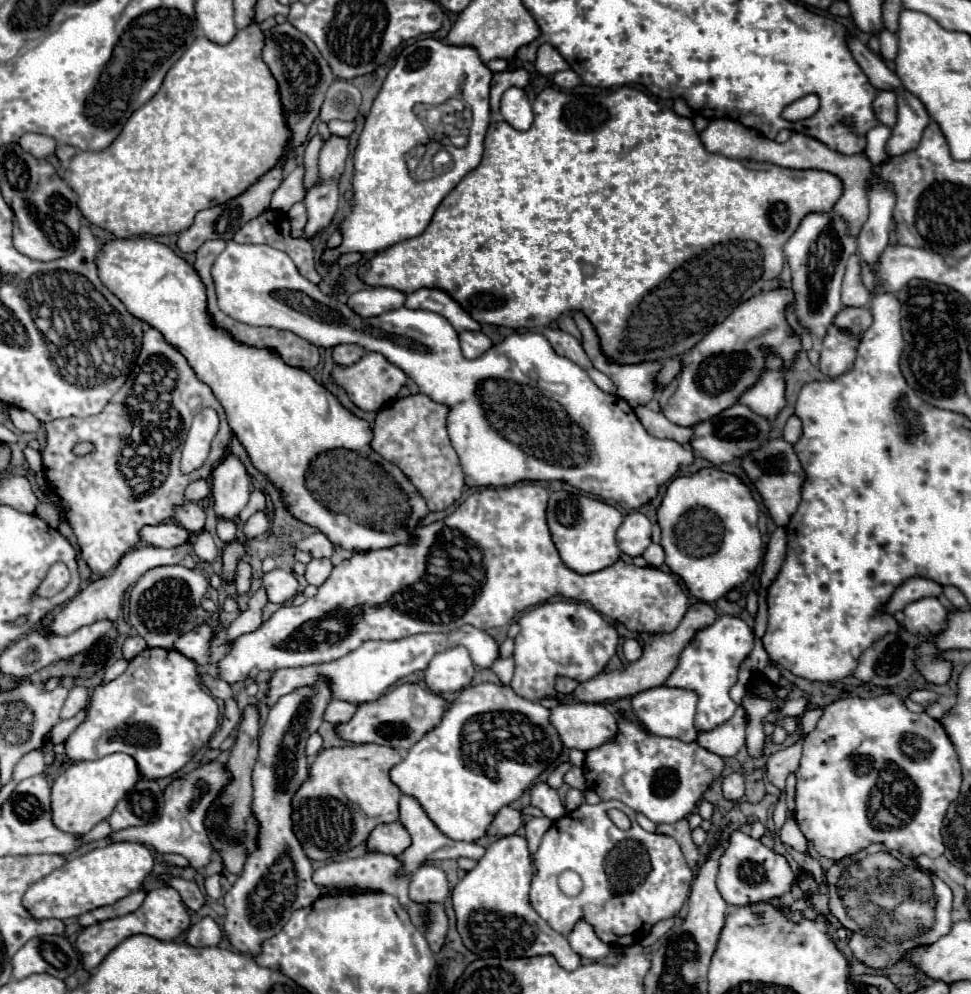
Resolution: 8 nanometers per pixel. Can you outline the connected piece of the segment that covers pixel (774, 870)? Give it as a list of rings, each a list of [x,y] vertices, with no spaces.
[[[734,831],[730,835],[730,845],[720,859],[720,871],[716,879],[716,887],[728,905],[744,907],[746,903],[780,899],[786,893],[790,893],[794,881],[796,881],[796,873],[790,869],[784,855],[764,847],[758,839],[752,839],[742,831]]]

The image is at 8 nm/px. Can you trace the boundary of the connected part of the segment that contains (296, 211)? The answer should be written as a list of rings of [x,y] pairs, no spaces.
[[[296,203],[296,205],[292,205],[292,209],[288,211],[288,219],[292,221],[292,235],[294,237],[300,237],[302,235],[302,229],[304,229],[304,225],[306,225],[306,207],[304,207],[304,203]]]

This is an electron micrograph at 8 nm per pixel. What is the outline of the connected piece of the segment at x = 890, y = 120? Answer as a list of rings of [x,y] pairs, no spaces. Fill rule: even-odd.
[[[880,91],[878,97],[874,99],[874,115],[882,125],[894,127],[894,123],[896,123],[896,93]]]

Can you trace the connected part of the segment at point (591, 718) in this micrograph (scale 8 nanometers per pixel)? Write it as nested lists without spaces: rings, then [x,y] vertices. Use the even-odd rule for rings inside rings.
[[[576,703],[576,705],[556,705],[550,709],[550,723],[554,723],[562,743],[566,749],[580,749],[590,751],[604,741],[614,739],[616,735],[616,717],[608,713],[598,703]]]

